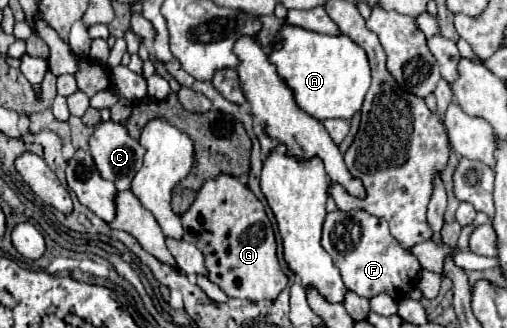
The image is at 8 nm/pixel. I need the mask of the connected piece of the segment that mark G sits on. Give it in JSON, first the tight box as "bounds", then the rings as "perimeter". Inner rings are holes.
{"bounds":[182,175,288,301],"perimeter":[[[232,175],[208,179],[196,195],[192,207],[182,215],[184,241],[194,243],[206,259],[208,279],[228,297],[248,301],[274,301],[288,285],[276,257],[276,239],[264,205],[254,193]]]}

